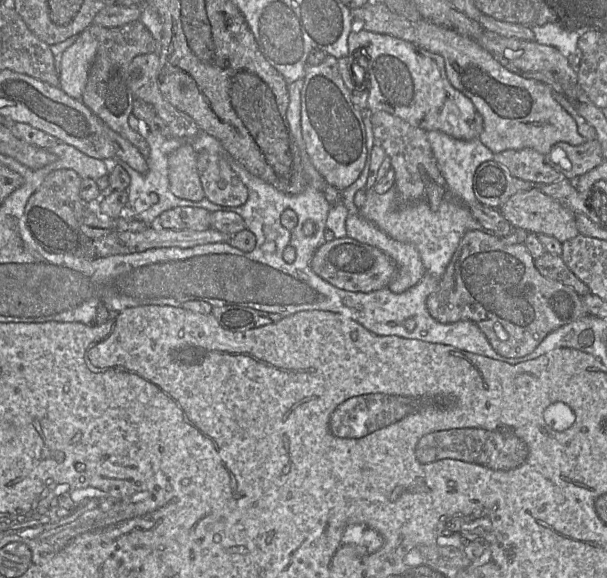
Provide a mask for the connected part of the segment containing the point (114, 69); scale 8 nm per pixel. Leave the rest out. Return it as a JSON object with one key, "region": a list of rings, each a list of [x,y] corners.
{"region":[[[139,20],[119,27],[101,27],[92,24],[86,30],[96,38],[98,48],[89,69],[81,101],[109,128],[127,139],[147,158],[150,148],[145,137],[133,130],[128,121],[133,114],[135,100],[129,82],[129,66],[136,56],[159,51],[159,44]]]}

